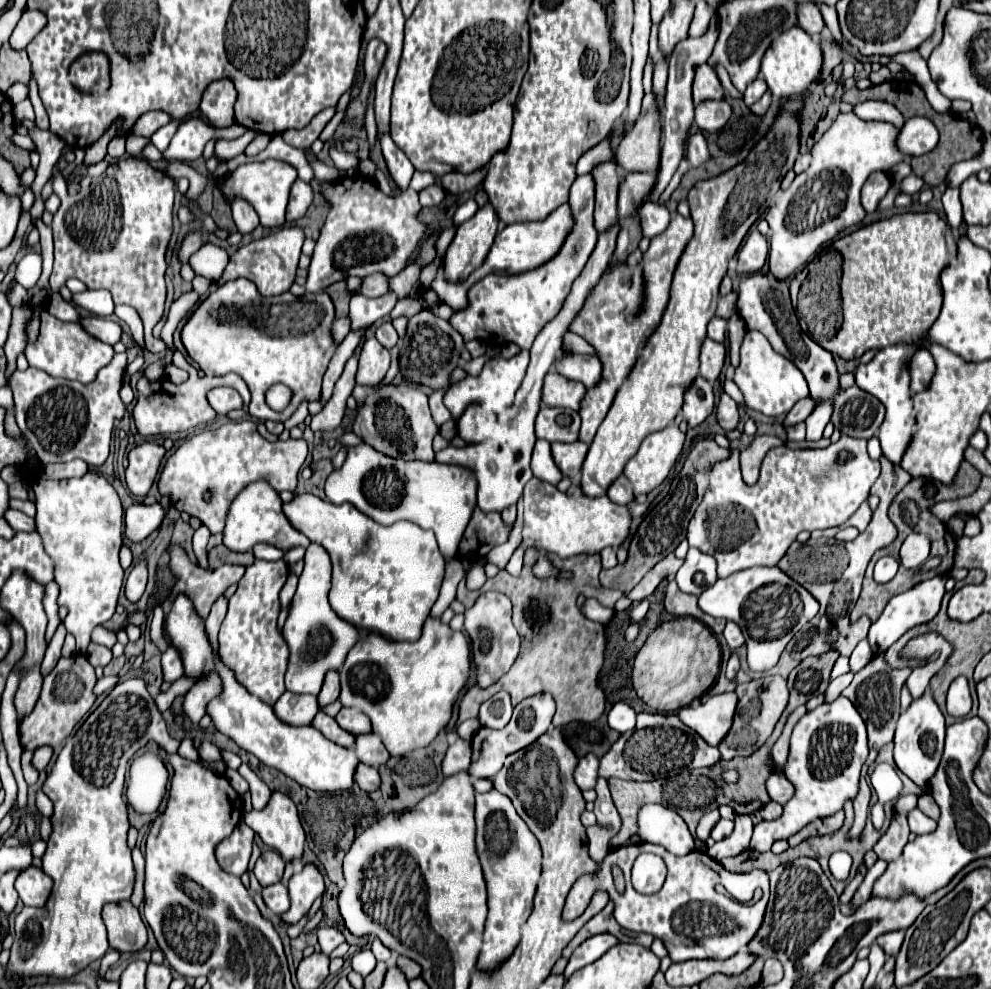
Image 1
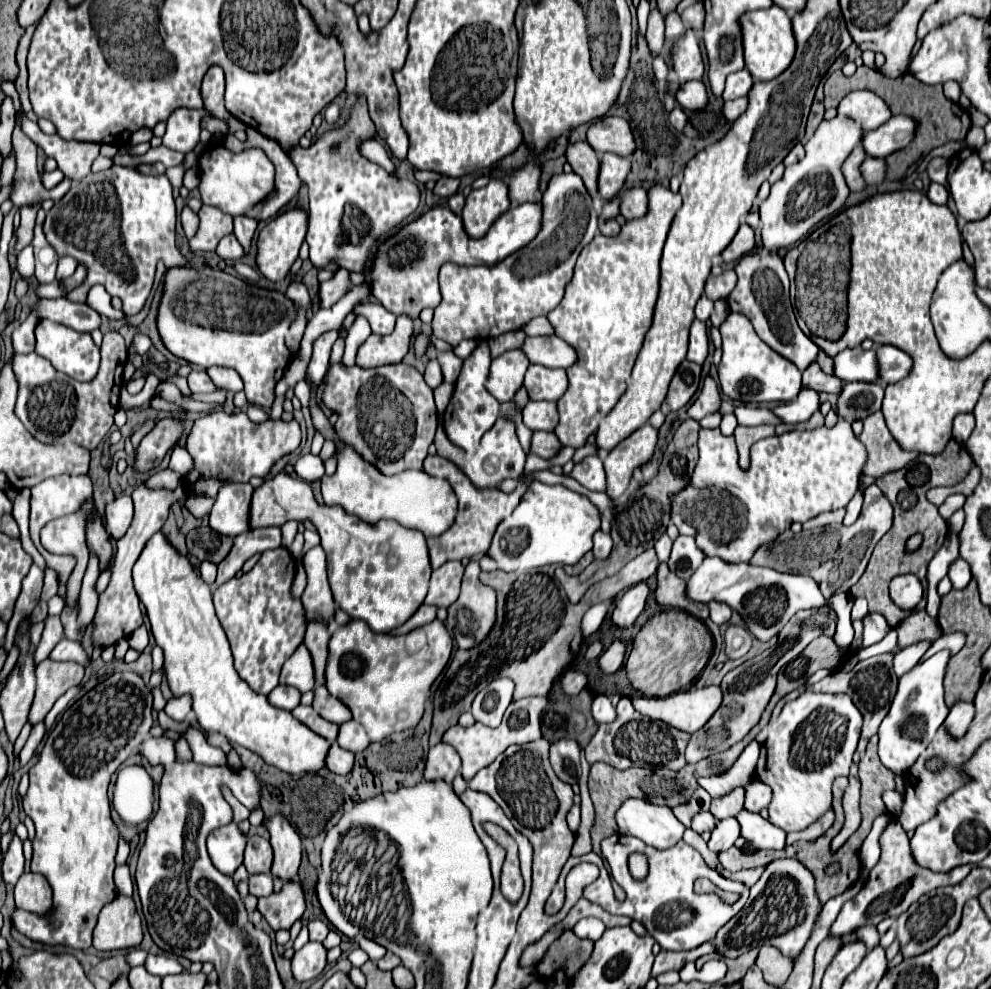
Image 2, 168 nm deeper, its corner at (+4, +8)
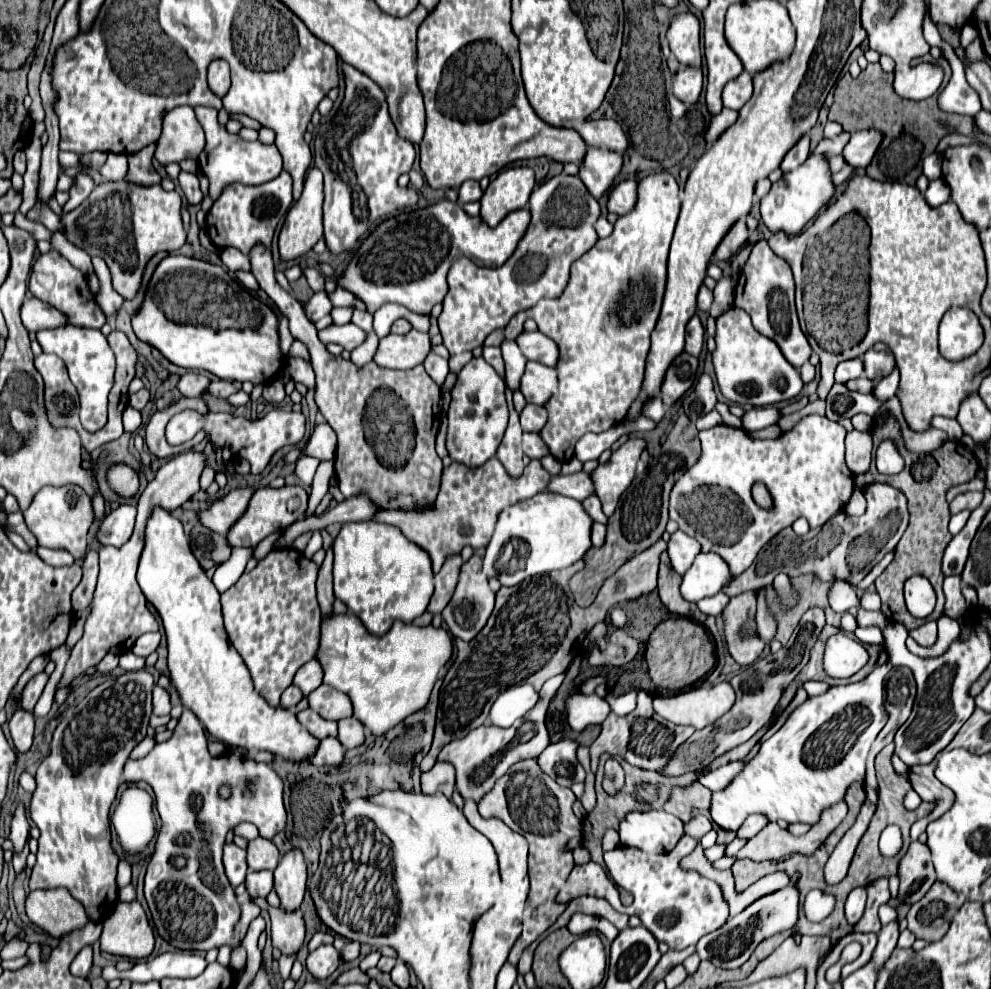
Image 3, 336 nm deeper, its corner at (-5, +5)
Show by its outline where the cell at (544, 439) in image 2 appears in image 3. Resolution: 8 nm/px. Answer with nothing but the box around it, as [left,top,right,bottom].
[523,434,549,458]

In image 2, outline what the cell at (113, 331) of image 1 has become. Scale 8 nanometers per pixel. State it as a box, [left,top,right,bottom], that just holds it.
[32,297,100,333]

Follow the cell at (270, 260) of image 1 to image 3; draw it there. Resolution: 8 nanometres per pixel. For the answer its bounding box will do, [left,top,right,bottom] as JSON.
[279,168,323,262]

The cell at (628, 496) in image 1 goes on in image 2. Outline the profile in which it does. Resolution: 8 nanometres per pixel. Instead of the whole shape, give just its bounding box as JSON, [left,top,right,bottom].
[568,455,606,491]

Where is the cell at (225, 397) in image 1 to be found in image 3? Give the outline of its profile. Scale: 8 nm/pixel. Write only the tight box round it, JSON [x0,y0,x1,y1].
[177,372,211,396]

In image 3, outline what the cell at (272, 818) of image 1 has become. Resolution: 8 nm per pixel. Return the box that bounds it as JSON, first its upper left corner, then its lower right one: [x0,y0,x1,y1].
[275,850,307,910]

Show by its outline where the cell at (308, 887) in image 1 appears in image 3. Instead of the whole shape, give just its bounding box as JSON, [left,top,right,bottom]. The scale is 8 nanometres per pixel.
[255,898,305,954]

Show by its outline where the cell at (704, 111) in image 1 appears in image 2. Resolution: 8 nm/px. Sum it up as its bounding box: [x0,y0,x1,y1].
[674,81,708,111]

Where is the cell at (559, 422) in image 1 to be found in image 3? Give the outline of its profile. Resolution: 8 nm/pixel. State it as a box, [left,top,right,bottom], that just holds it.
[519,404,547,432]

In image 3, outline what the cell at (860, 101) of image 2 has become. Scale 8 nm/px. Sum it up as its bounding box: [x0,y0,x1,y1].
[812,132,851,155]

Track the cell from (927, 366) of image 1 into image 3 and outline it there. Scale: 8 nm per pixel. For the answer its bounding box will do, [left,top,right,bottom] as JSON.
[865,350,897,382]

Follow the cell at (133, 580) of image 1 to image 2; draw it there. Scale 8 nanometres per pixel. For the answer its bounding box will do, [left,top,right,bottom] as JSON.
[92,483,186,647]

